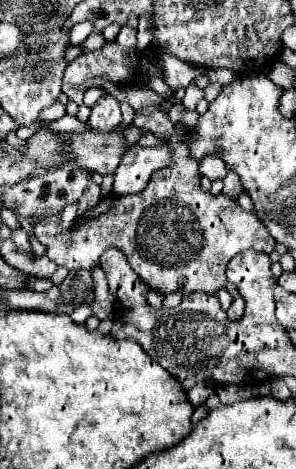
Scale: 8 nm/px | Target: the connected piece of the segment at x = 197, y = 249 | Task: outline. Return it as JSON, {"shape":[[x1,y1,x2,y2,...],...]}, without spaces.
{"shape":[[175,127,173,135,169,137,171,147,175,147,175,167,167,167,167,171,159,171,151,183,133,195,107,195,103,197,95,207,85,211,79,219,75,229,59,231,55,229,55,217,49,219,31,219,35,237,41,245,47,247,47,257,53,259,57,265,65,269,87,269,95,267,99,257,111,249,117,247,127,257,135,273,155,291,161,291,163,295,181,291,183,295,191,295,195,291,205,295,215,295,219,289,225,287,227,277,225,269,227,263,233,259,235,253,241,253,248,249,270,254,274,251,275,240,269,235,263,221,251,213,243,211,239,203,227,195,211,195,201,191,199,187,199,165,193,159,187,159,187,145,183,143,187,131,185,127]]}

